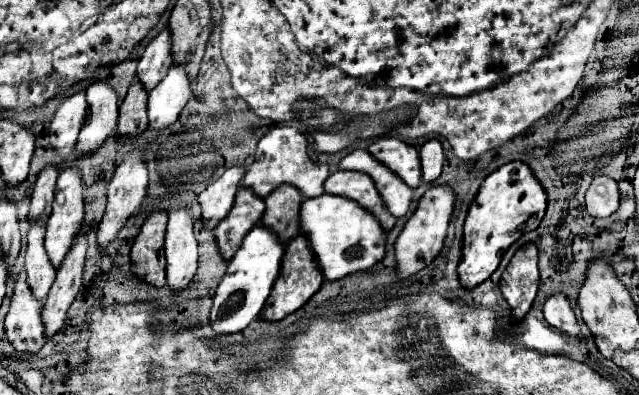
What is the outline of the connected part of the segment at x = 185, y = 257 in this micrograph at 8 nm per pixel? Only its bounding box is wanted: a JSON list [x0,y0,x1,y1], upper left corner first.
[165,208,197,290]

